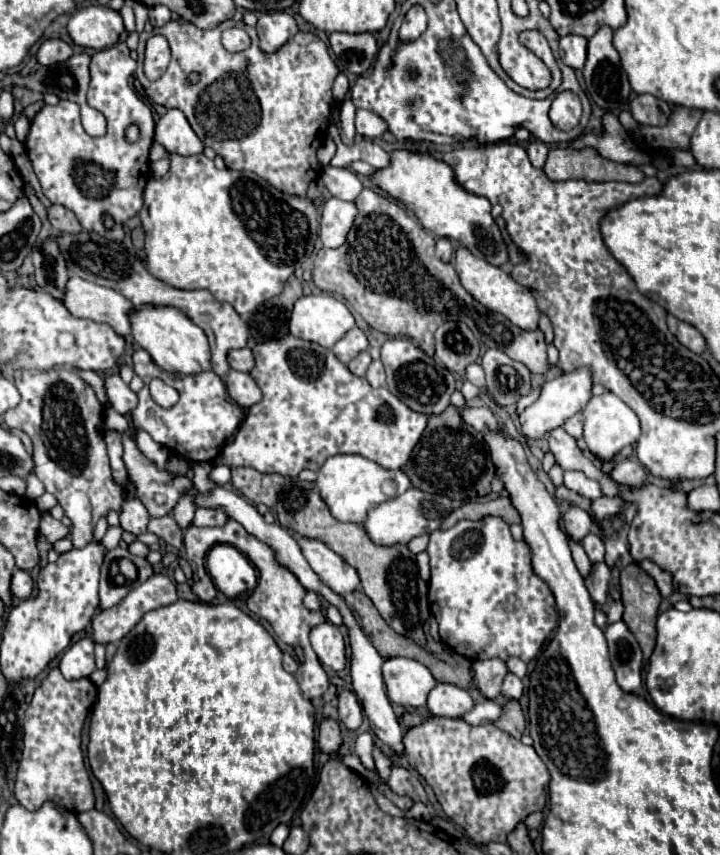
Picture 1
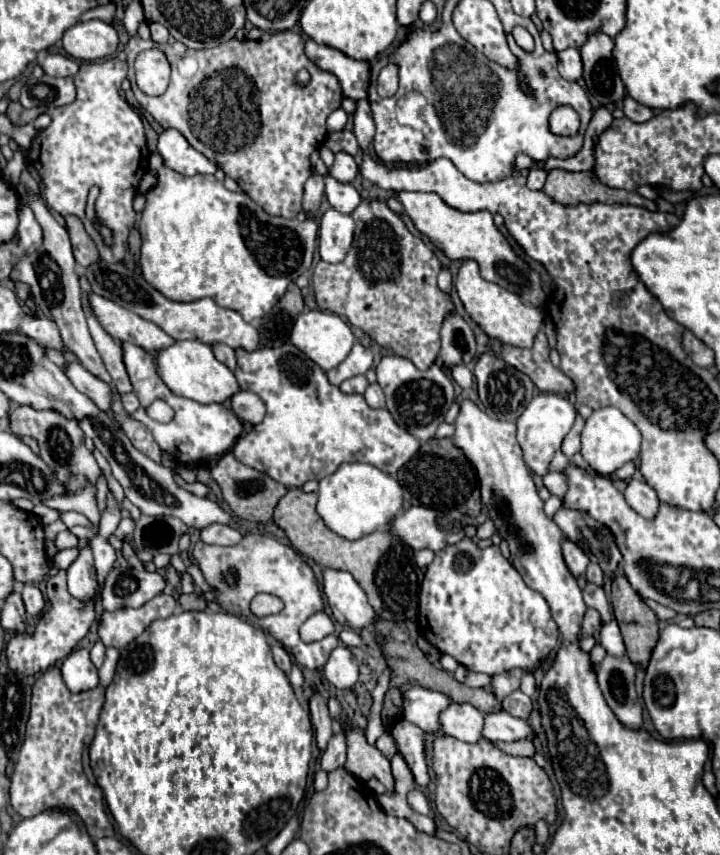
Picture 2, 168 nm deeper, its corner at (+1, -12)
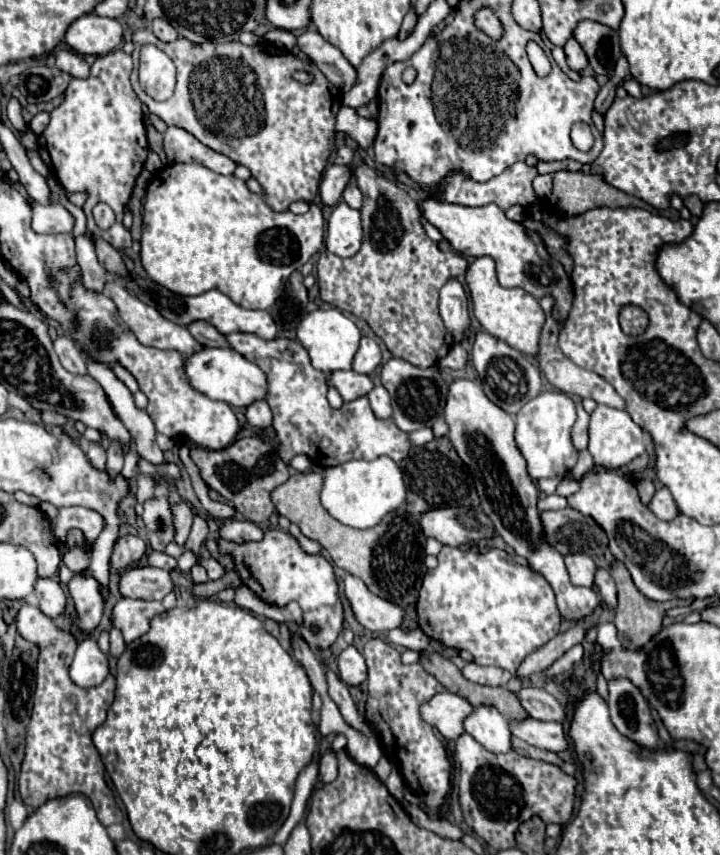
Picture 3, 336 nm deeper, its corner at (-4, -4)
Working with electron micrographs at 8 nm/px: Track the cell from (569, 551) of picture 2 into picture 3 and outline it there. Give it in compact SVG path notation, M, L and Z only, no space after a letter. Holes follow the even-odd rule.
M569 553L565 555L565 565L571 577L573 585L593 585L593 575L595 575L595 561L585 555L585 553Z

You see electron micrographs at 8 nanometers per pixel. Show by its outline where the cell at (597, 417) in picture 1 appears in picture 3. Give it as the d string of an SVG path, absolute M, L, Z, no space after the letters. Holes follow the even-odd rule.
M597 405L597 409L591 413L589 423L589 453L593 455L595 465L601 465L605 469L619 469L645 453L643 431L637 423L633 423L627 411L609 405Z

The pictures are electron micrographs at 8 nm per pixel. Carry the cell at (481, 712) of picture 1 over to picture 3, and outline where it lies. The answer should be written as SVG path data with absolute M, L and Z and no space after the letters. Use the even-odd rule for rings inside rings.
M525 717L519 721L511 721L509 729L515 737L527 741L529 745L559 753L567 749L567 735L561 723L555 721L539 721L533 717Z

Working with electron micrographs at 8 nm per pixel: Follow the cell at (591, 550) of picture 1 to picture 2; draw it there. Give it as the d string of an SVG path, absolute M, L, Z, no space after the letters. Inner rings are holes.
M590 563L590 565L588 565L586 579L588 579L590 583L596 583L596 585L602 585L602 583L604 583L604 573L602 573L602 569L600 569L598 563Z

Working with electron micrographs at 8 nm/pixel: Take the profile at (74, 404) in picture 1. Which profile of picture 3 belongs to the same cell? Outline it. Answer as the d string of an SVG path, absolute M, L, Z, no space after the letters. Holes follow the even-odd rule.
M91 569L79 571L71 581L69 581L69 593L75 601L75 625L89 633L99 625L99 619L103 615L103 593L99 581L93 577Z

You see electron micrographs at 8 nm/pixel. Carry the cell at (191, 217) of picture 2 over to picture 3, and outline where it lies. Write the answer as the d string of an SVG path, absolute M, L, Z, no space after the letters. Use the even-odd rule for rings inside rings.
M171 163L167 167L163 167L161 171L157 171L147 187L147 195L145 195L145 203L143 203L143 239L141 239L141 263L147 271L147 275L155 281L161 283L163 287L169 287L169 291L177 293L177 295L201 295L209 289L219 289L221 293L225 293L233 303L245 307L245 309L269 309L279 295L285 289L285 283L289 279L289 275L297 269L301 269L317 251L323 249L323 235L325 235L325 221L323 221L323 213L321 213L321 205L311 203L309 211L305 215L295 215L295 213L275 213L271 211L263 199L255 193L251 193L245 185L245 181L237 179L235 175L219 175L215 171L209 171L207 167L201 167L197 163Z

